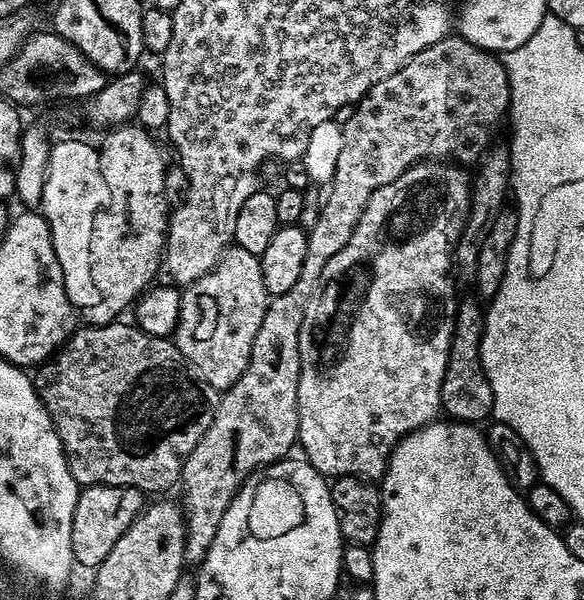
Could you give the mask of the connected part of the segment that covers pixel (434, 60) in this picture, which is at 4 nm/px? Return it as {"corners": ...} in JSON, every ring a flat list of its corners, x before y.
{"corners":[[458,36,442,38,437,44,417,52,417,56,393,72,393,76,385,76,381,84,373,84,367,95,360,102,354,103,350,111,351,119,343,126,343,143,335,158,335,179,331,182,331,191,328,192,323,207,318,207,315,223,307,230,307,247,301,273,297,275,297,281,293,283,293,288,289,288,289,292,281,292,268,301,265,320,261,320,261,328,257,328,249,364,245,372,241,372,241,380,222,391,215,408,213,424,205,428,205,436,197,440,197,448,189,452,183,465,181,505,183,517,187,520,185,558,188,563,198,564,203,561,209,552,209,544,213,544,213,536,217,536,217,524,221,524,225,508,229,508,244,482,274,462,283,461,294,451,291,449,296,449,299,441,297,384,301,372,299,341,305,308,321,280,321,272,325,272,325,264,329,264,329,260,333,260,333,256,345,248,349,236,353,236,353,228,357,228,357,220,361,220,361,212,365,212,369,196,373,196,377,188,400,178,417,162,450,160,455,164,478,163,487,153,487,141,494,136,499,121,508,117,510,104,511,85,502,61,494,53,477,48,477,44,469,44,469,40]]}

